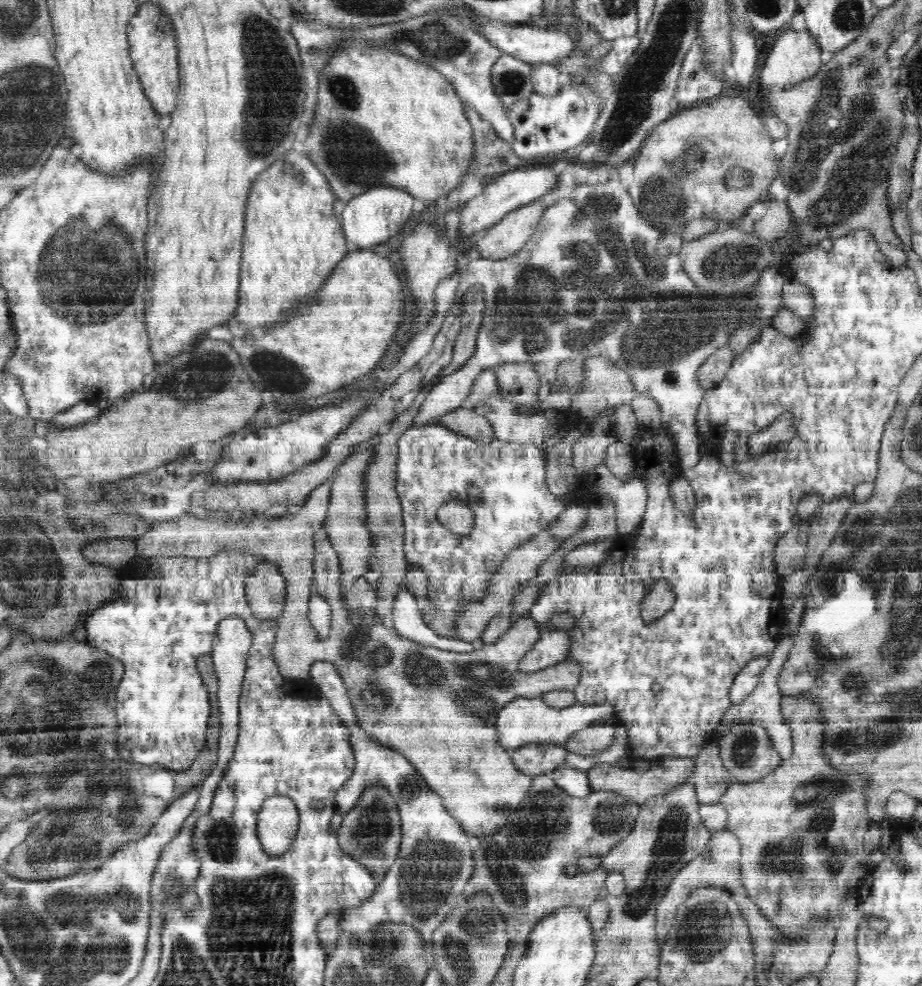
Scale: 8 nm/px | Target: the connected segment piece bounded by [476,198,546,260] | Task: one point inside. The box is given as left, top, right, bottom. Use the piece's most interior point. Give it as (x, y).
(503, 239)

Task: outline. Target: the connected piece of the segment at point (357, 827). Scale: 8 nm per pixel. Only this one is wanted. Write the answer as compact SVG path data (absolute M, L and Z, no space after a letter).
M384 786L368 787L355 807L343 814L337 834L340 849L372 873L377 883L382 882L398 857L402 839L398 807L388 789Z

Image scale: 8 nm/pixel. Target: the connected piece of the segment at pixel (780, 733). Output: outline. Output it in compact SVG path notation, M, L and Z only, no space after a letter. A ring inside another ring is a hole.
M781 635L779 641L776 643L774 652L770 655L768 666L766 666L764 672L760 674L758 686L754 688L746 700L743 700L738 704L732 704L730 710L726 712L724 718L721 720L721 723L716 727L716 731L723 734L738 723L750 722L762 725L767 730L768 737L770 737L774 748L781 756L782 760L791 757L791 754L793 753L793 740L791 728L785 723L784 717L781 713L781 700L783 696L780 694L777 680L793 644L793 637L790 637L789 635Z

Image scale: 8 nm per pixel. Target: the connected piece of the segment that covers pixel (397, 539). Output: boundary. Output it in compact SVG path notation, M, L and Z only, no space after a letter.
M424 394L415 396L407 405L400 416L396 417L385 430L380 433L380 460L372 460L372 468L368 469L368 484L364 484L364 502L368 504L368 530L372 533L372 540L376 540L376 552L372 552L371 558L380 567L381 577L376 584L377 603L375 604L376 616L380 619L392 617L393 600L403 590L404 578L410 565L405 558L405 524L403 523L403 510L398 494L396 493L397 480L397 448L399 440L405 429L415 425L420 406L424 402Z

